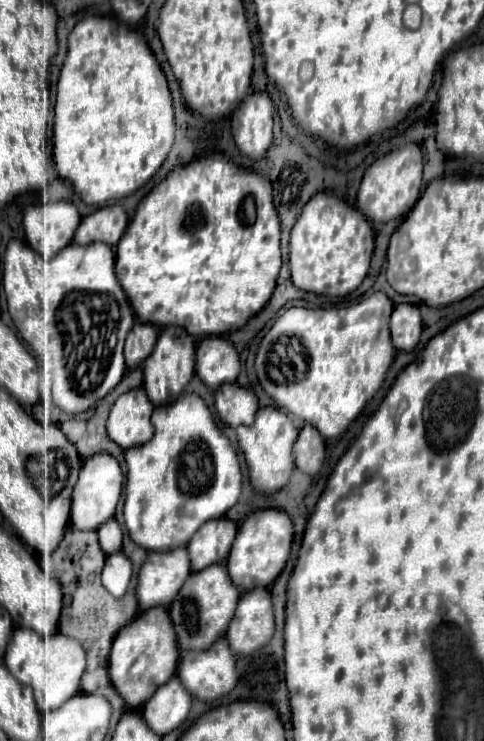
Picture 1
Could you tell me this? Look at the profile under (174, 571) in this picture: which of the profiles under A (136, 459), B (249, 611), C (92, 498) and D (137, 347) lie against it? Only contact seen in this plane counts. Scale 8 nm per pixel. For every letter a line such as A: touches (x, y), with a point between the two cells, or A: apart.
A: touches (167, 550)
B: apart
C: apart
D: apart

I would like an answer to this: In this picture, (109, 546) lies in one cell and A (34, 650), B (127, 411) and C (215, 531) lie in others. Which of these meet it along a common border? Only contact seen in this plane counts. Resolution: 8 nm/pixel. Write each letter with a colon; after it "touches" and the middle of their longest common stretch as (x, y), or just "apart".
A: apart
B: apart
C: apart

